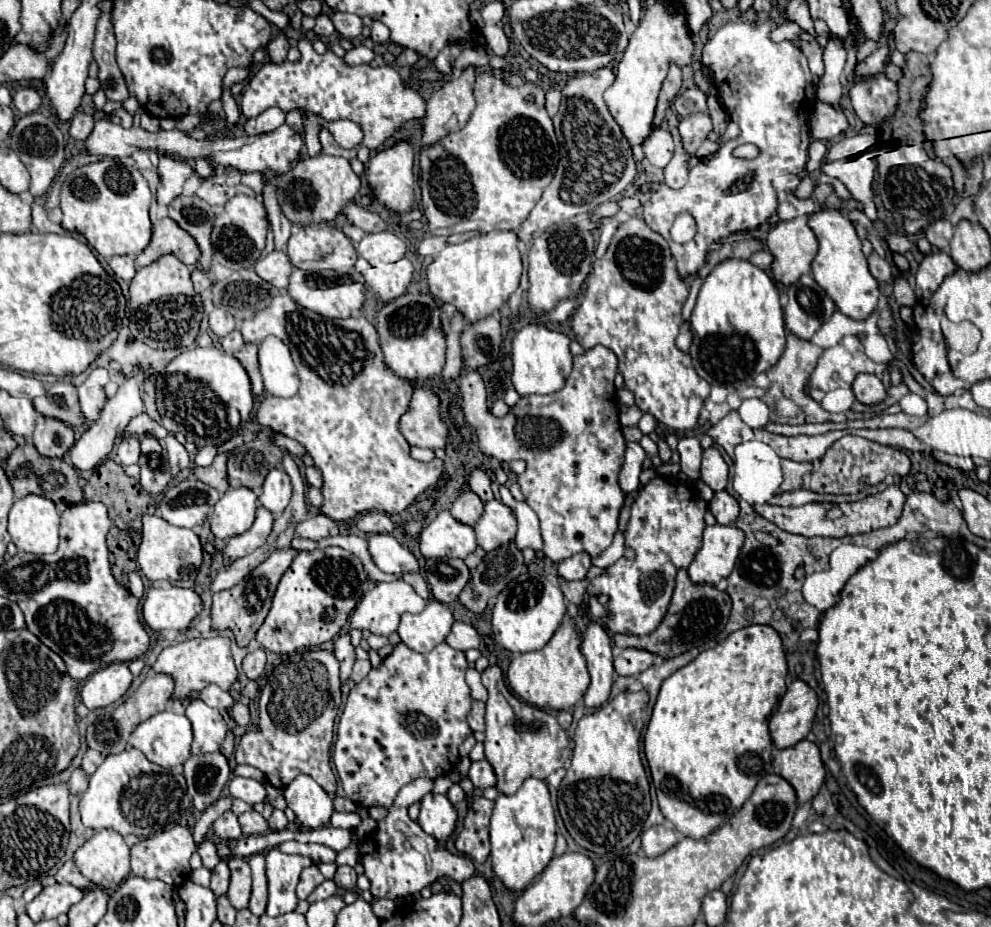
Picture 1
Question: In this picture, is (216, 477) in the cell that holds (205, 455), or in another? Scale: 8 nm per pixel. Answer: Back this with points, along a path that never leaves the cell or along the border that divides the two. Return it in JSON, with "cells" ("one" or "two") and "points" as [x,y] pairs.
{"cells":"two","points":[[193,465],[208,467],[215,460],[215,457],[218,455],[218,453]]}

